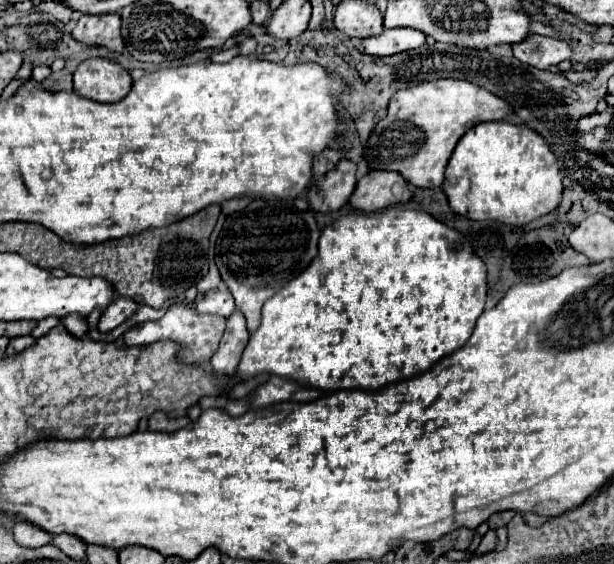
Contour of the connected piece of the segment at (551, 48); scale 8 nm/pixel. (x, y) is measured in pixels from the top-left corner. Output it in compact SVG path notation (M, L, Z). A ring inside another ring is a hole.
M530 35L526 41L512 45L514 57L526 65L534 65L536 69L556 67L560 61L572 57L572 49L566 41L542 35Z

